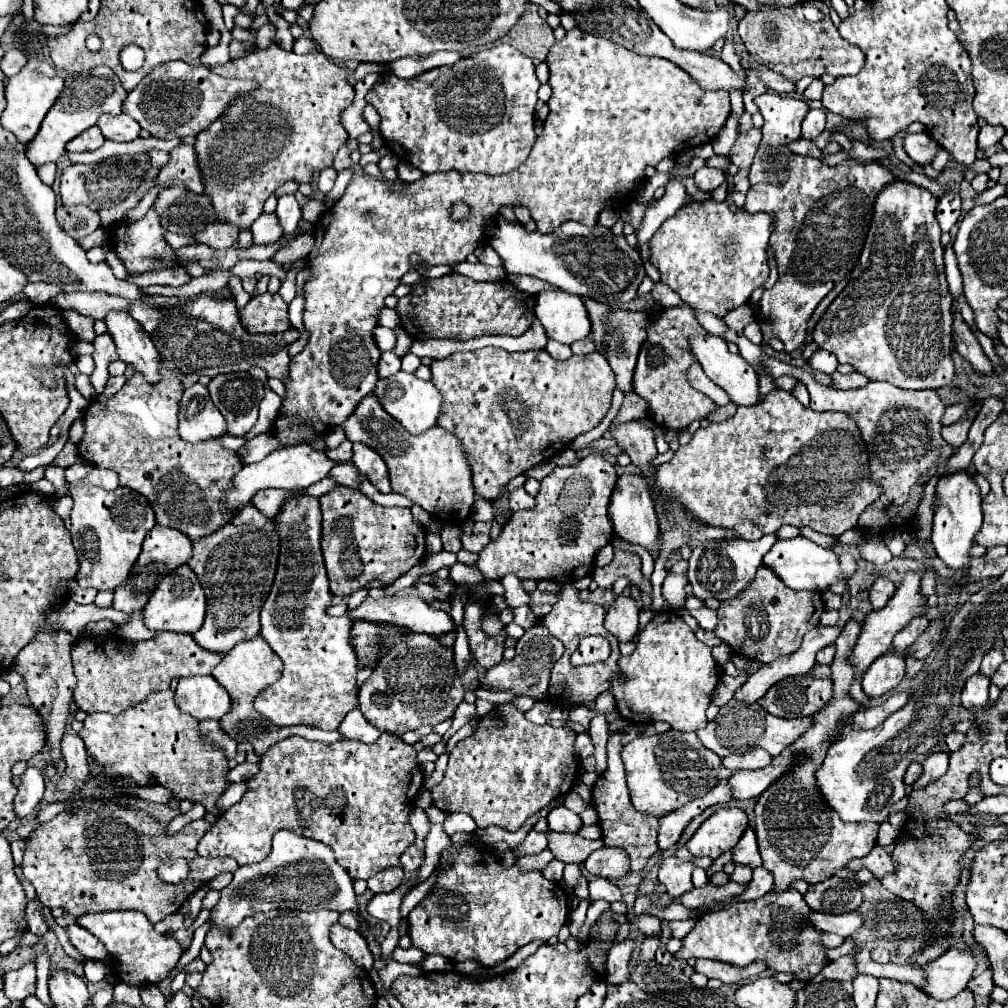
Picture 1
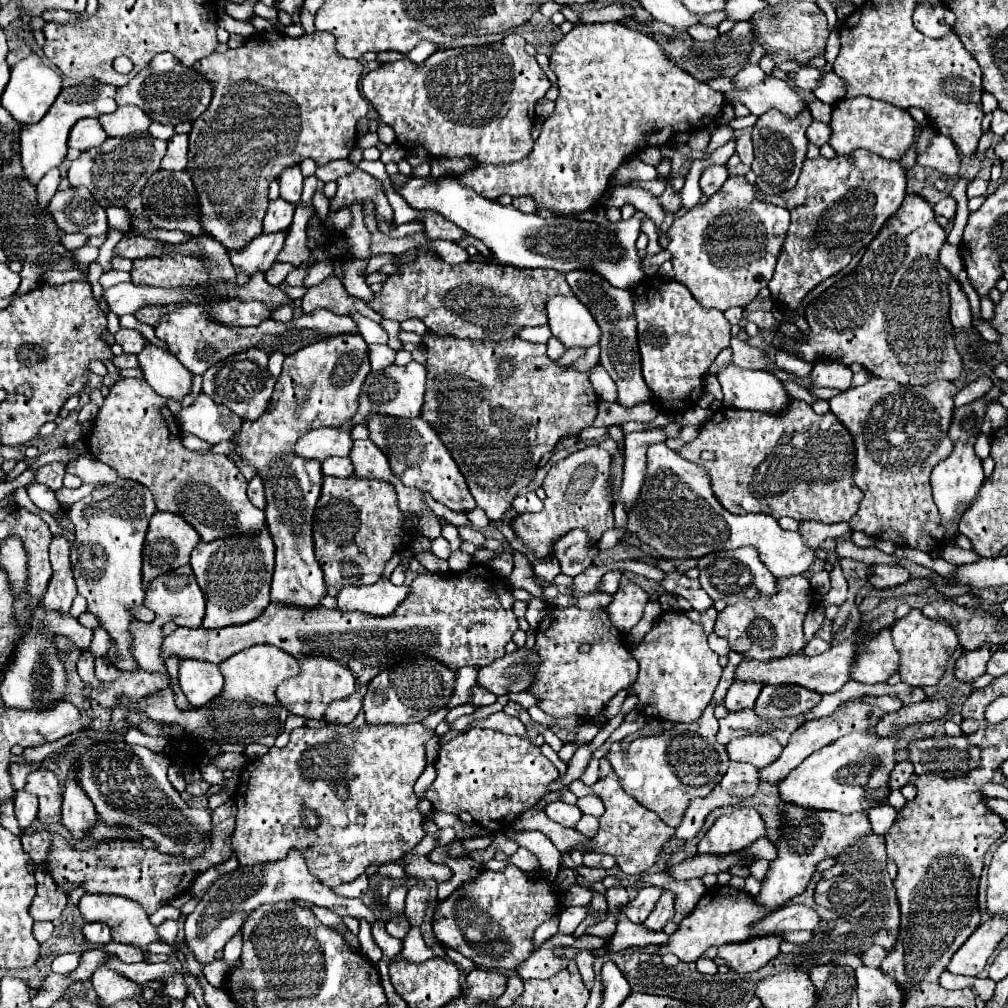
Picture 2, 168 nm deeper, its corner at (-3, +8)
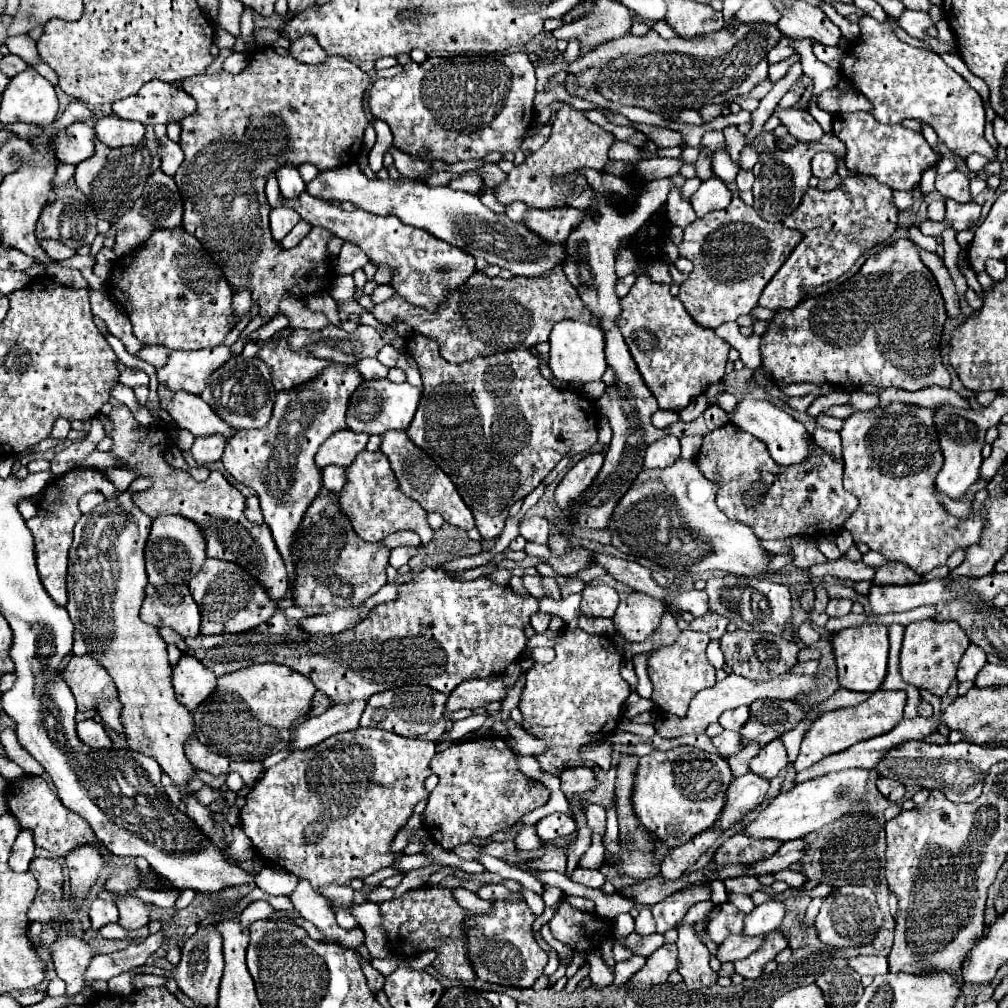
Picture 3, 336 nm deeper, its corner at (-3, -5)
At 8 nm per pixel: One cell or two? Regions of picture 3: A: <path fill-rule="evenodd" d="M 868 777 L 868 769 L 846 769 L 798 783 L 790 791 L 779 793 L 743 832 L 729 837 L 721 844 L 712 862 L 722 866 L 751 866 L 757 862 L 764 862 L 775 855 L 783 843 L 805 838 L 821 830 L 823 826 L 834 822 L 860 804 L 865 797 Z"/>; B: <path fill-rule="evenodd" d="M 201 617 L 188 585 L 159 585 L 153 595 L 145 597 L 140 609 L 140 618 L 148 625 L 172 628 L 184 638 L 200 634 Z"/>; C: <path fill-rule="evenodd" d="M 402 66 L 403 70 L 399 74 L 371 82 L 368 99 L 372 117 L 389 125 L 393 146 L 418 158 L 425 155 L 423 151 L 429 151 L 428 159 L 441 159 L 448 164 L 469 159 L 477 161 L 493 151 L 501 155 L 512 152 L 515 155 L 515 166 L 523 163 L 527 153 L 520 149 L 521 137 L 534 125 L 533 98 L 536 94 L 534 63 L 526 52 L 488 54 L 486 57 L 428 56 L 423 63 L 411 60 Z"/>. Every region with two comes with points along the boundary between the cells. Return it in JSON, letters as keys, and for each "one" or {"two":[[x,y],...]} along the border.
{"A":{"two":[[741,832],[752,838],[776,838],[783,842]]},"B":"one","C":"one"}

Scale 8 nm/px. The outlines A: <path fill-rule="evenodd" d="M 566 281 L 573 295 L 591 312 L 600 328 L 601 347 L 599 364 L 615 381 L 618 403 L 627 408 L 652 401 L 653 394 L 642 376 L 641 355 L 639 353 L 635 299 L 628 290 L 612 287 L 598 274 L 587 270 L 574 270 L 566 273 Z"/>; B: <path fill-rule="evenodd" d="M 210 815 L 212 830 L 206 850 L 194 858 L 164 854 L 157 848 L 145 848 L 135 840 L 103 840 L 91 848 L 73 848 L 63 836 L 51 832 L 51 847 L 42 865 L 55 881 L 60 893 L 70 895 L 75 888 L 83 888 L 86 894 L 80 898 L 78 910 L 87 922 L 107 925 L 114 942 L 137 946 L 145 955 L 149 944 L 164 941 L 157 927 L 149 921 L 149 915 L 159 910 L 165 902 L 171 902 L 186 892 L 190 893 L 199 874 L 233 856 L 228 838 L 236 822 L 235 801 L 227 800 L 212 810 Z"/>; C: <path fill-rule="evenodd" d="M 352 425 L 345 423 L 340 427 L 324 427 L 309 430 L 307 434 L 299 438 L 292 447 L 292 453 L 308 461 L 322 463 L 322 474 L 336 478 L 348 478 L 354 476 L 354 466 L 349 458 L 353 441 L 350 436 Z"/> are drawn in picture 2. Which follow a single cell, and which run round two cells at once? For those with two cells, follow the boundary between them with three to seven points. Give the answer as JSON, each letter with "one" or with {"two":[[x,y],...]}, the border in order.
{"A":"one","B":{"two":[[86,894],[105,893],[122,895],[138,903],[148,915]]},"C":{"two":[[348,457],[330,455],[321,462]]}}

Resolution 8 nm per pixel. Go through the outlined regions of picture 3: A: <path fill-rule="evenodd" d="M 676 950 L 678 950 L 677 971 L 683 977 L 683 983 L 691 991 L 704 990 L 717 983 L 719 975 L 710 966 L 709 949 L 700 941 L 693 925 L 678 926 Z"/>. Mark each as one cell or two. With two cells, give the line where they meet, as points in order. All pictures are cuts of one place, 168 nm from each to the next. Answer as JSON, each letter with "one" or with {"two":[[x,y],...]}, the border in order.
{"A":"one"}

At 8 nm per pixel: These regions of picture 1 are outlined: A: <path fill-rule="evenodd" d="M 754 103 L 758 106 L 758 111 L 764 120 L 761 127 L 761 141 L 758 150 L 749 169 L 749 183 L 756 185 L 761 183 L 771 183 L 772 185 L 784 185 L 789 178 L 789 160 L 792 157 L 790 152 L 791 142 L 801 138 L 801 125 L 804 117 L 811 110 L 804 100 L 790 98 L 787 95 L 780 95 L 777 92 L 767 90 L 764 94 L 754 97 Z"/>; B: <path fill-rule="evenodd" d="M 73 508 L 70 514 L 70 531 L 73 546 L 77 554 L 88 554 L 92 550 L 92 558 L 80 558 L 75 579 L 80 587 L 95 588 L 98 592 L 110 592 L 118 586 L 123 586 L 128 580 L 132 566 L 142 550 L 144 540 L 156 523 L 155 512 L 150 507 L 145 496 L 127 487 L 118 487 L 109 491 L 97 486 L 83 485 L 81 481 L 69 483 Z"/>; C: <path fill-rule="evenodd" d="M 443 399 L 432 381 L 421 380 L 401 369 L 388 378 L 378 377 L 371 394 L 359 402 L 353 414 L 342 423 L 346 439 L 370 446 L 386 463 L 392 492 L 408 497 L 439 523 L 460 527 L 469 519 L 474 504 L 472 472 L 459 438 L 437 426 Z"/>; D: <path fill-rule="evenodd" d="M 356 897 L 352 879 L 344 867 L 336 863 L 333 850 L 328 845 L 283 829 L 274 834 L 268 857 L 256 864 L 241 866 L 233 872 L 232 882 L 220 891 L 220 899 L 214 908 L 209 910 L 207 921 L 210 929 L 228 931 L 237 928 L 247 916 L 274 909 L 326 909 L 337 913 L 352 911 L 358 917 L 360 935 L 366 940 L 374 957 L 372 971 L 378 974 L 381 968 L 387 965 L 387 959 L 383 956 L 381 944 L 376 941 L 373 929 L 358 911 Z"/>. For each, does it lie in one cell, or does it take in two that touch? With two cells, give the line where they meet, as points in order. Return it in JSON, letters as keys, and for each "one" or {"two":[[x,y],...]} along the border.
{"A":"one","B":"one","C":{"two":[[373,393],[375,400],[381,407],[410,433],[421,433],[436,425]]},"D":"one"}

